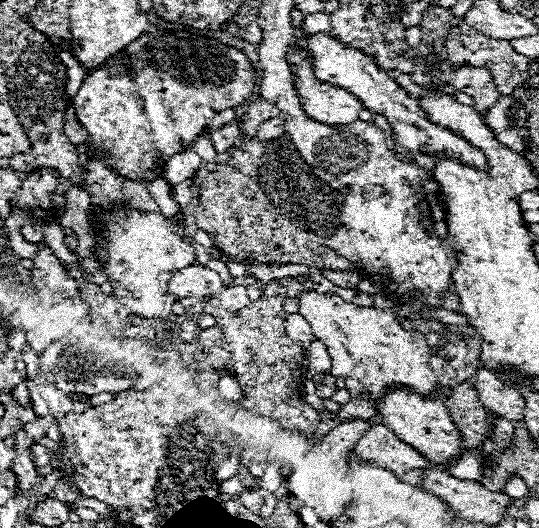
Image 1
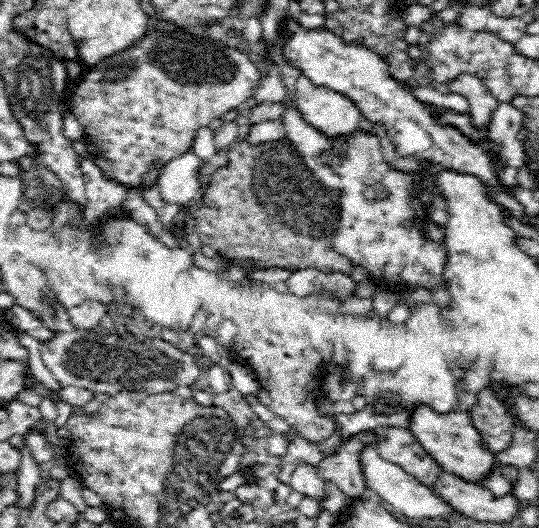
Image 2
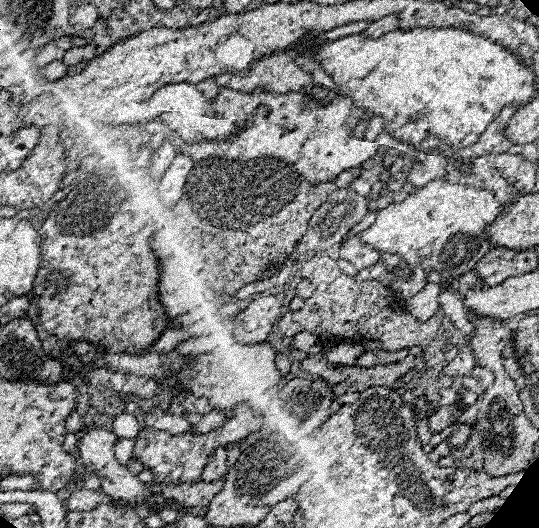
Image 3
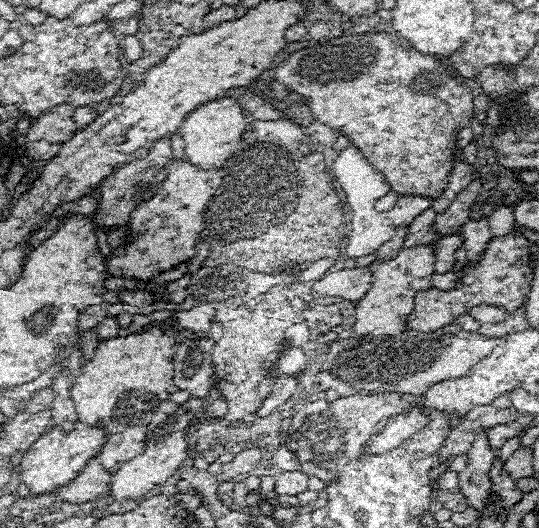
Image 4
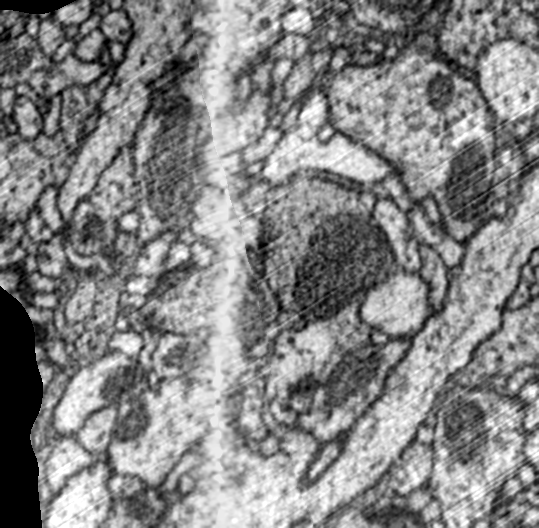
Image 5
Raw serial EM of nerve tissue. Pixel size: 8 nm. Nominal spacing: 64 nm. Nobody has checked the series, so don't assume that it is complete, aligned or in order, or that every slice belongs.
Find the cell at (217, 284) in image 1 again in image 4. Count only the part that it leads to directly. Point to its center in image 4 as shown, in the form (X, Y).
(351, 284)

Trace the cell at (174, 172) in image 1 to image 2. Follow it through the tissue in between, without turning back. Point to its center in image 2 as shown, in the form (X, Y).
(179, 182)

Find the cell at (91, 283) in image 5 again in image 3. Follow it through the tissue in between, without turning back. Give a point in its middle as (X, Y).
(463, 366)

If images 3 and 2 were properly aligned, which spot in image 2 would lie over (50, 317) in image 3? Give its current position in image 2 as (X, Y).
(85, 90)

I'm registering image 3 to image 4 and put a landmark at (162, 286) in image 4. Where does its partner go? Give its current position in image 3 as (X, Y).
(368, 169)

